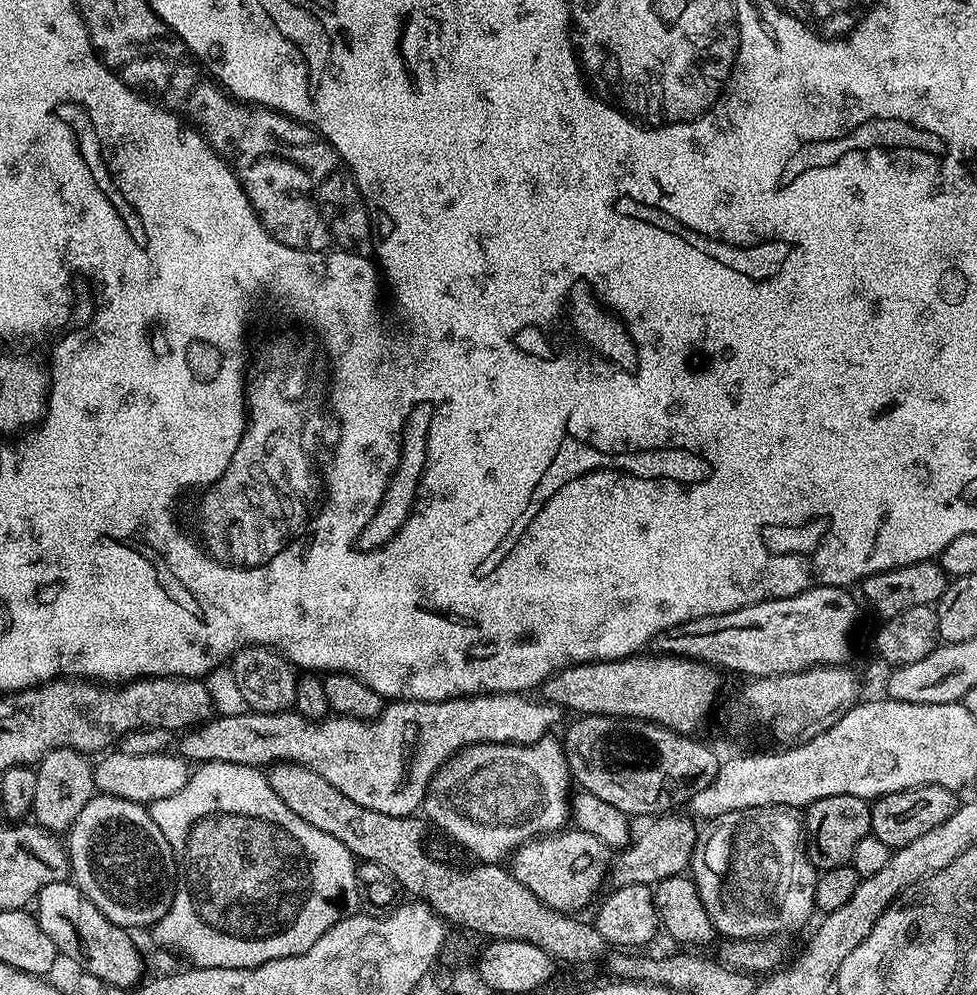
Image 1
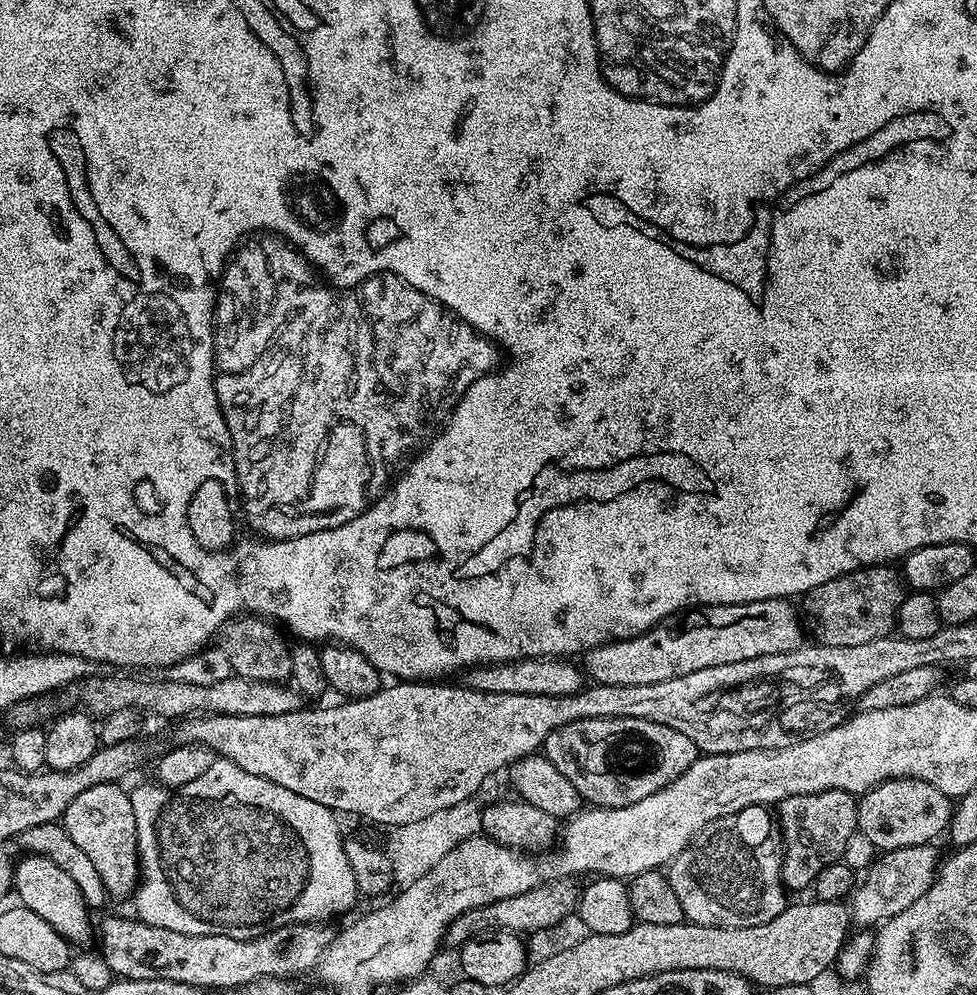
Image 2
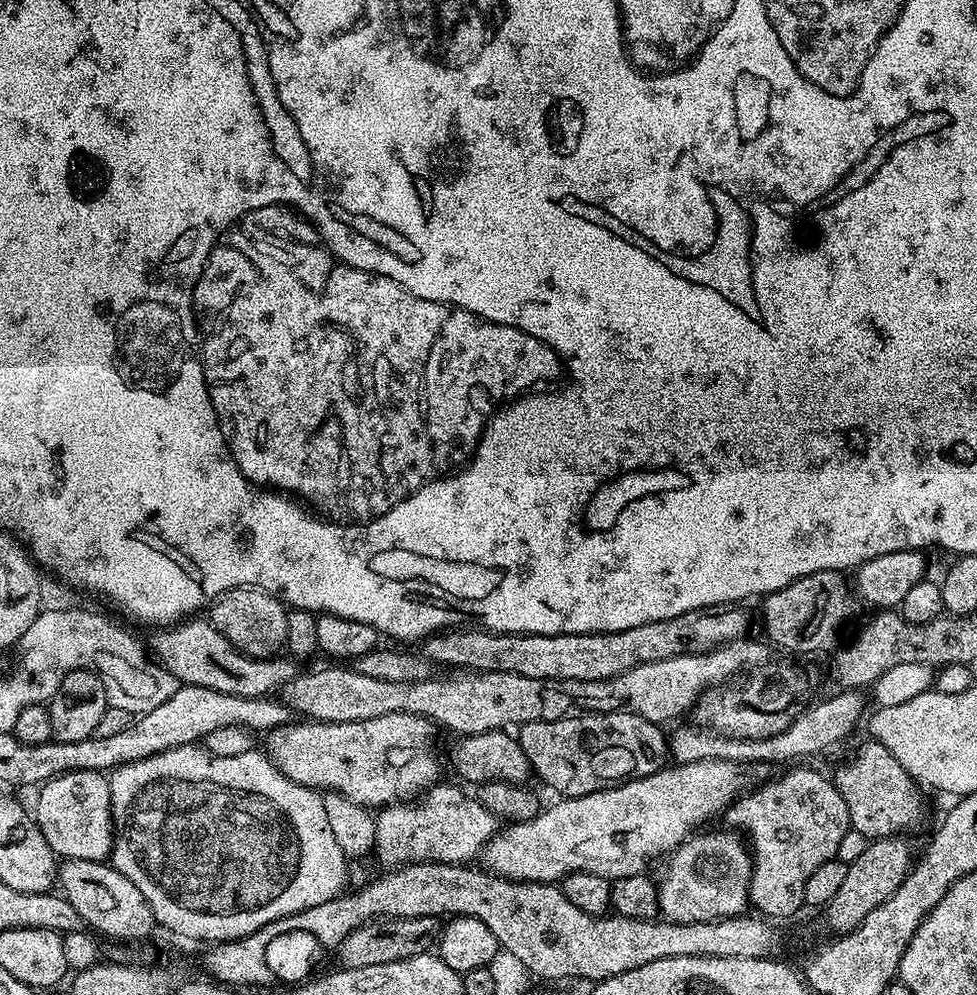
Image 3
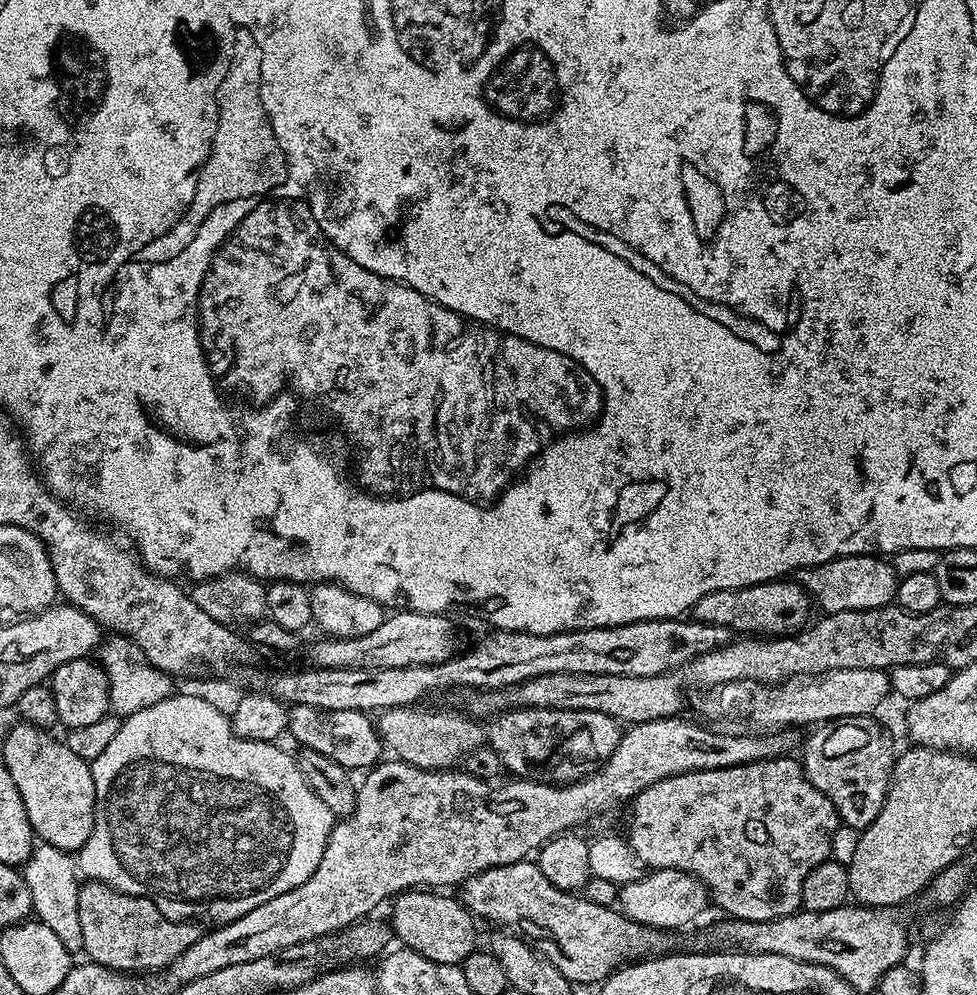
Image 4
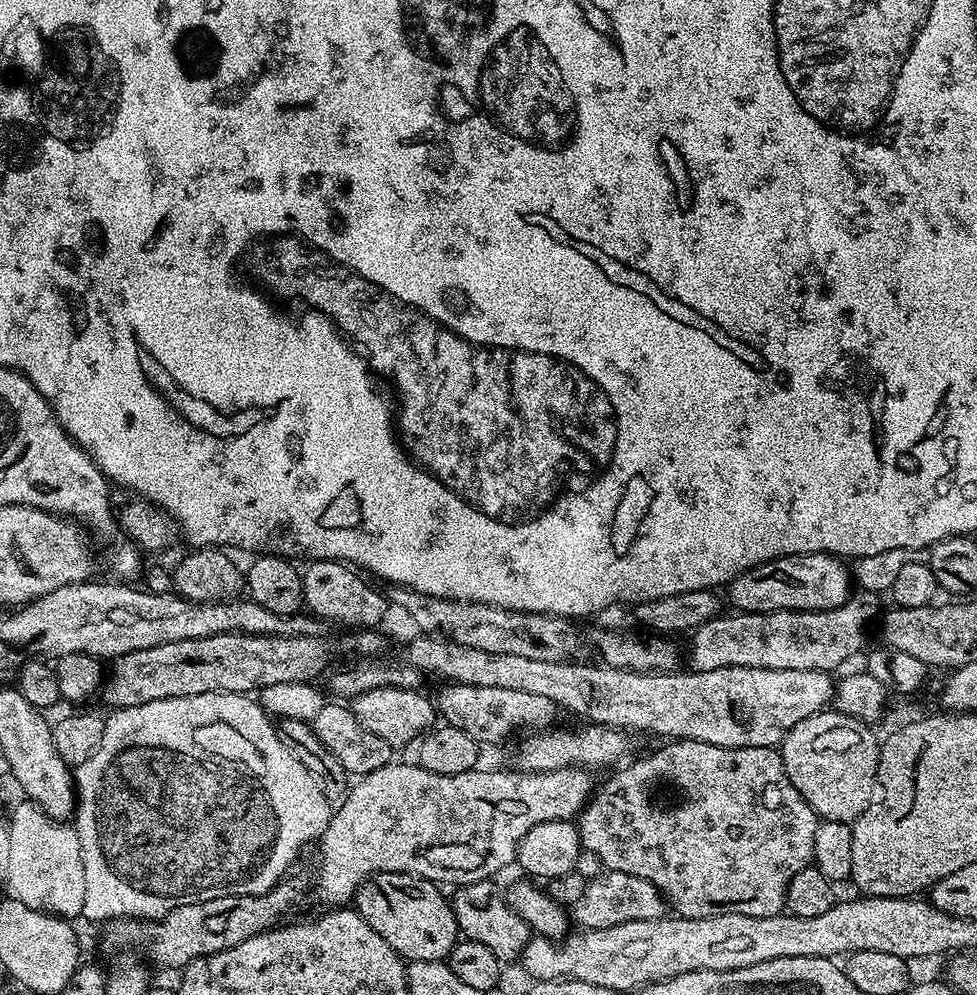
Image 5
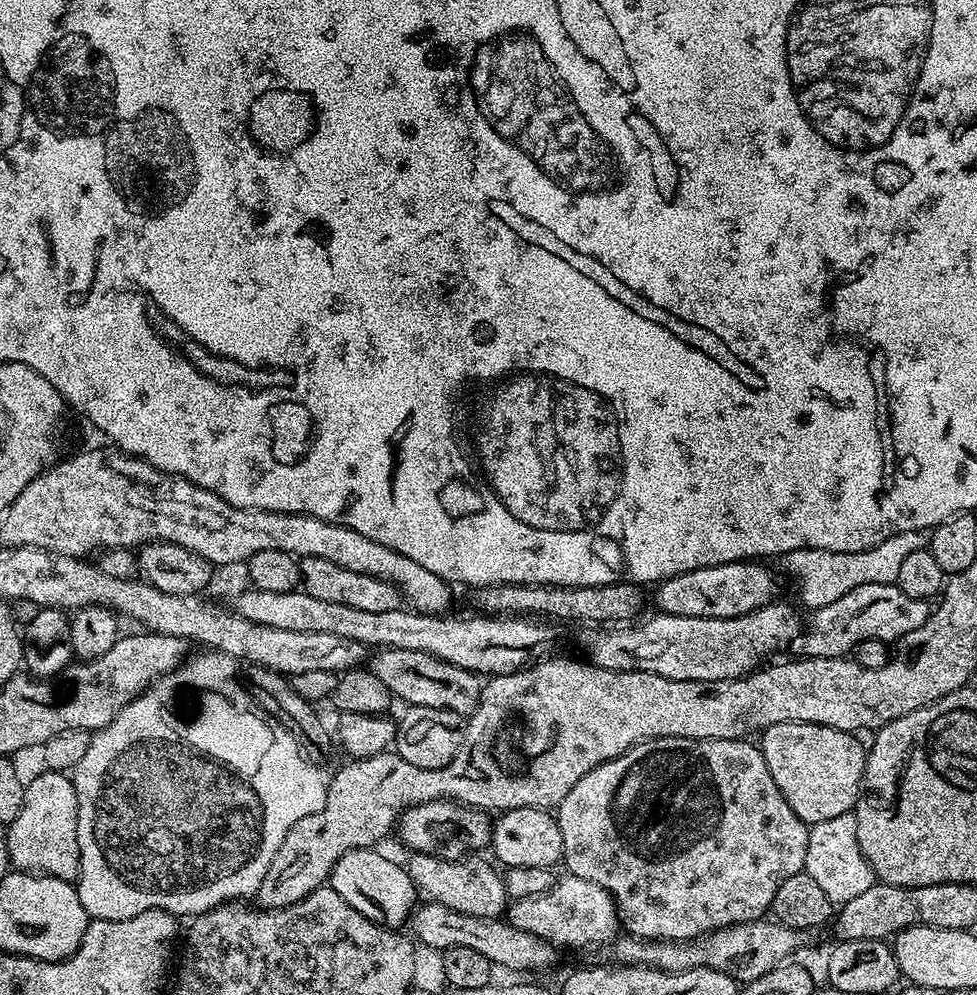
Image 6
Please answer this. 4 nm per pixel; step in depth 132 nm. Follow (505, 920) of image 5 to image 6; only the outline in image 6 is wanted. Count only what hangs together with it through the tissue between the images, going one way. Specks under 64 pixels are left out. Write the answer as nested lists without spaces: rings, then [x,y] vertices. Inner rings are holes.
[[[417,852],[409,855],[406,867],[410,878],[421,893],[424,892],[429,901],[442,906],[450,906],[450,910],[458,910],[462,914],[470,914],[474,918],[490,918],[495,920],[505,915],[510,897],[504,877],[495,872],[484,860],[468,860],[469,858],[447,858],[439,860],[439,855]]]

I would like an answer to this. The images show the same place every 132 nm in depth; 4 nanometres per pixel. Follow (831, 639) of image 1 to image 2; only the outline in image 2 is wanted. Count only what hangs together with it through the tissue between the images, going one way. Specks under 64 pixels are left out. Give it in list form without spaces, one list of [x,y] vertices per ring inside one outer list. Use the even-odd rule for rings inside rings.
[[[785,598],[782,600],[759,600],[758,602],[746,602],[745,604],[709,604],[707,606],[696,606],[691,610],[685,611],[683,615],[677,614],[668,616],[665,620],[660,620],[658,623],[653,624],[650,630],[646,630],[634,638],[612,640],[608,644],[598,645],[597,648],[589,648],[587,652],[583,653],[582,660],[584,660],[584,664],[582,663],[582,668],[586,673],[587,679],[598,684],[605,684],[606,686],[646,686],[650,682],[666,682],[670,678],[678,678],[682,674],[694,674],[694,670],[702,670],[706,666],[726,666],[730,662],[742,662],[750,658],[762,658],[766,654],[789,652],[790,650],[801,647],[802,644],[802,640],[800,640],[802,620],[798,612],[798,617],[796,617],[796,612],[792,609],[792,604],[793,601],[791,599]]]

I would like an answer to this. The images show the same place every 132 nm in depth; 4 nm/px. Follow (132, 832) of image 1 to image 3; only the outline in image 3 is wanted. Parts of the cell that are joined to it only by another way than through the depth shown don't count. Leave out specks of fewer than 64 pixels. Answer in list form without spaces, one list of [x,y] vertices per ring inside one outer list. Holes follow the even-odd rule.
[[[67,772],[55,776],[52,780],[39,785],[40,797],[36,800],[34,819],[36,825],[42,830],[46,842],[50,842],[57,857],[69,860],[103,860],[107,861],[112,854],[114,839],[114,825],[112,822],[112,799],[110,798],[109,777],[103,772]]]

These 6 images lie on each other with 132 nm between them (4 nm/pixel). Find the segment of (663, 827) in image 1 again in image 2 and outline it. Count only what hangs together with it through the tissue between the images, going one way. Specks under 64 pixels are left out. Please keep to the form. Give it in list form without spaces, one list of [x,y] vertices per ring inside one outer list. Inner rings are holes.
[[[575,879],[551,880],[548,884],[539,884],[534,890],[526,890],[526,894],[514,894],[514,898],[502,898],[498,902],[490,902],[486,906],[478,906],[458,914],[450,926],[446,926],[443,943],[453,950],[464,947],[473,936],[482,936],[486,932],[540,932],[560,924],[568,915],[577,911],[580,903],[581,885]]]

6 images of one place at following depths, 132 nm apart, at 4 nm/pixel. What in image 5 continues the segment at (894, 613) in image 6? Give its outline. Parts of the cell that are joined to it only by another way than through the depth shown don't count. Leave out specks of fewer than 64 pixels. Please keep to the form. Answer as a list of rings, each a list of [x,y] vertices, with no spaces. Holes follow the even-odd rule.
[[[857,591],[855,594],[848,597],[841,608],[834,610],[818,610],[817,612],[795,612],[794,610],[778,610],[777,612],[741,612],[737,611],[736,616],[727,616],[721,614],[714,620],[707,620],[703,626],[695,629],[691,633],[692,649],[688,652],[688,660],[691,671],[705,672],[706,670],[718,670],[719,668],[765,668],[766,670],[818,670],[819,672],[835,673],[835,668],[840,668],[847,662],[851,656],[856,656],[860,651],[865,651],[864,643],[868,640],[868,627],[881,615],[882,607],[880,608],[881,597],[875,592]]]

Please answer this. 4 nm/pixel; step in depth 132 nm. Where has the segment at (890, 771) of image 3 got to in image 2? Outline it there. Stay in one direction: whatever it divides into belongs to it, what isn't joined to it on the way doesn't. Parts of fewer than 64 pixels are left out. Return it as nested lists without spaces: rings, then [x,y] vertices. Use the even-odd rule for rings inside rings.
[[[898,778],[874,786],[859,797],[856,827],[881,853],[902,850],[906,846],[922,846],[943,837],[952,822],[953,801],[930,782]]]

